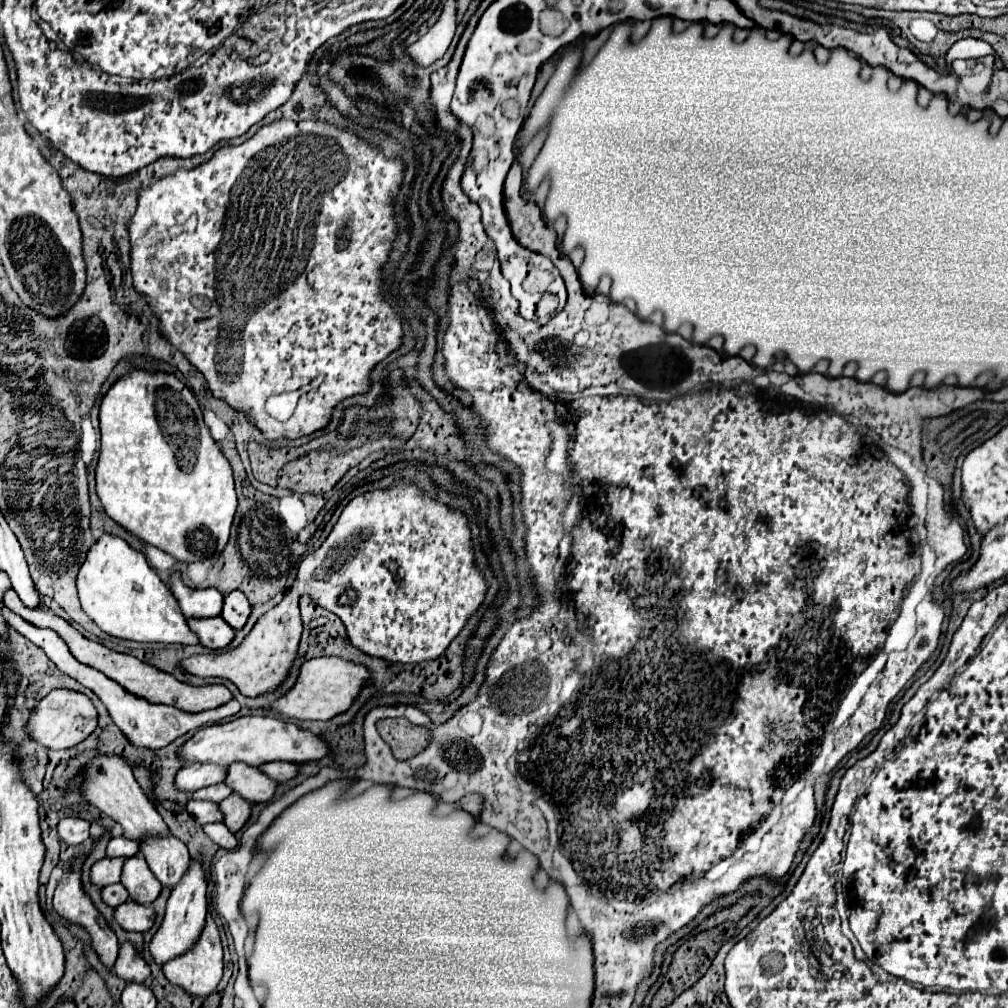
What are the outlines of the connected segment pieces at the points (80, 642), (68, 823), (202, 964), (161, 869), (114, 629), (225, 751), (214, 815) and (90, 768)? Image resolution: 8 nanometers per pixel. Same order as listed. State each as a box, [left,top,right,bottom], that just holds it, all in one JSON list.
[[4,590,232,714],[58,818,90,844],[162,914,222,996],[140,836,190,886],[76,534,200,646],[180,716,330,766],[188,800,222,824],[82,754,168,842]]

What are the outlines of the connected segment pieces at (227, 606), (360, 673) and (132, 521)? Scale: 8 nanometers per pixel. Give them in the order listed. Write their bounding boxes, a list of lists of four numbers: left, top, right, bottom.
[[222,592,252,630],[272,658,372,720],[96,370,236,562]]

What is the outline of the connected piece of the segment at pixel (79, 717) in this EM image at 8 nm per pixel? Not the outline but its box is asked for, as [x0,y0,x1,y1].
[28,690,98,750]

